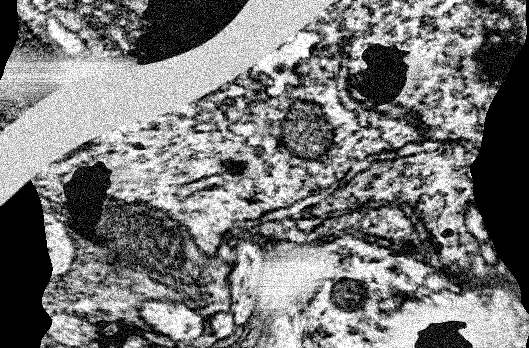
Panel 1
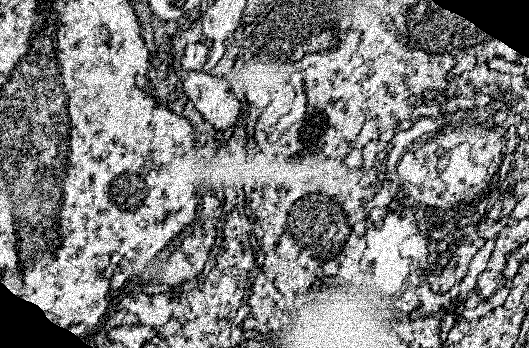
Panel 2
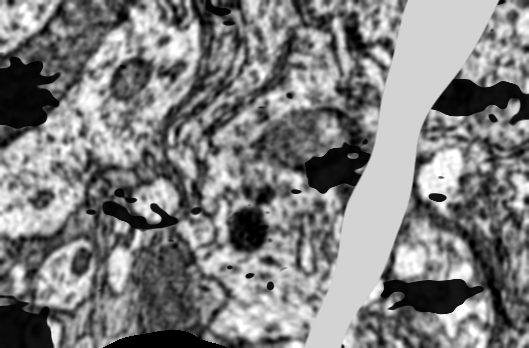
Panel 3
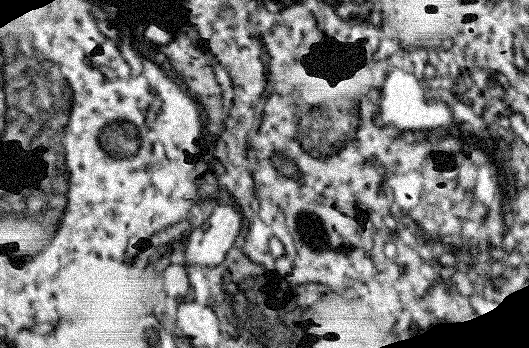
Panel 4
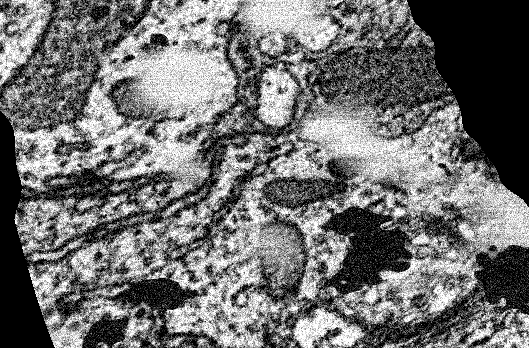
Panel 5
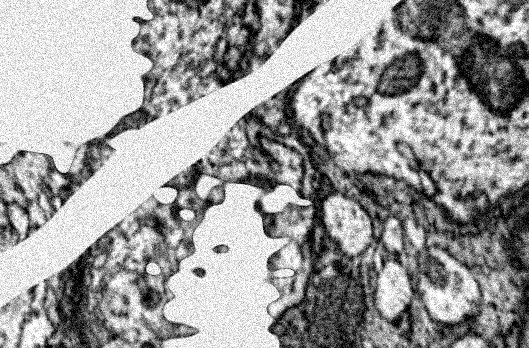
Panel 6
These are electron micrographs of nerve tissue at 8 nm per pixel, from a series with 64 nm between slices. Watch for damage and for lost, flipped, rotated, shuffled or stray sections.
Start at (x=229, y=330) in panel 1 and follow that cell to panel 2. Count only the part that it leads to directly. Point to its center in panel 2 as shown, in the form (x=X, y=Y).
(x=193, y=57)

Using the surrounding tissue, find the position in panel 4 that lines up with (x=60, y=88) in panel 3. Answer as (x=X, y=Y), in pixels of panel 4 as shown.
(x=61, y=190)

